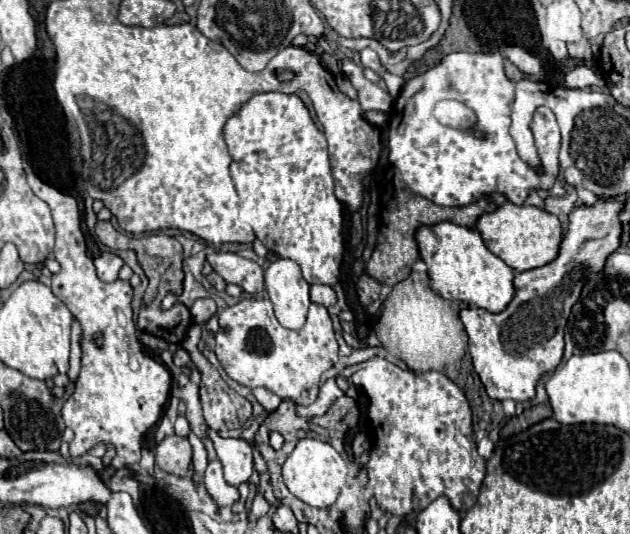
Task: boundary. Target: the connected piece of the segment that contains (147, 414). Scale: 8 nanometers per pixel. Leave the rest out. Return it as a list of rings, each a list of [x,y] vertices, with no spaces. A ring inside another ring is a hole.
[[[28,171],[28,185],[36,197],[48,203],[54,217],[54,225],[56,225],[54,257],[60,263],[60,271],[52,275],[50,289],[82,325],[82,341],[80,341],[82,369],[76,381],[76,391],[66,399],[62,407],[62,419],[66,427],[74,431],[74,441],[70,443],[70,457],[78,459],[80,455],[88,453],[94,445],[114,445],[116,455],[112,459],[112,467],[122,469],[126,465],[134,465],[140,461],[144,433],[156,425],[162,417],[162,409],[171,389],[170,371],[161,362],[158,363],[153,357],[148,357],[142,349],[142,343],[136,337],[136,325],[132,321],[132,305],[130,305],[134,291],[130,283],[120,279],[114,283],[104,283],[98,279],[94,263],[86,255],[86,239],[80,229],[80,211],[78,211],[76,199],[50,187],[34,171]]]

